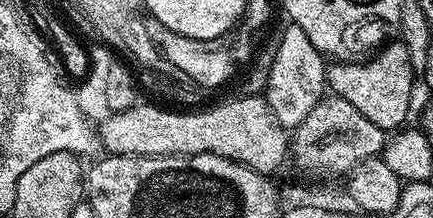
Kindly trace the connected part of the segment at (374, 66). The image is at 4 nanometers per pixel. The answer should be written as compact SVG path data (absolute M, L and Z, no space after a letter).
M402 41L393 42L362 62L335 62L327 66L330 93L341 100L349 100L365 120L373 120L377 128L388 132L398 131L404 125L402 122L411 110L411 89L415 82L417 86L417 72L409 64L409 52Z

